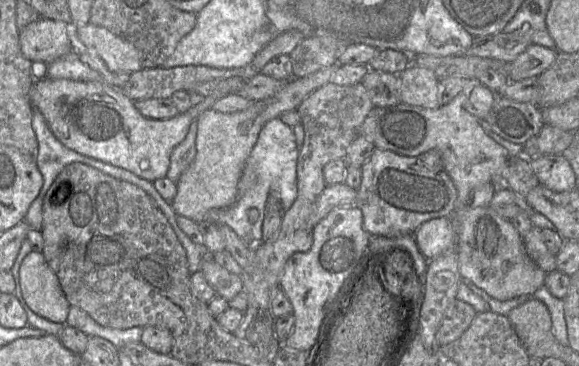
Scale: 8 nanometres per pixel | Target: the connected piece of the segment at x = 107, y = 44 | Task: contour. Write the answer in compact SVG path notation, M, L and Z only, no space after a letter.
M88 23L77 29L77 36L86 48L96 51L113 73L134 73L143 68L136 47L106 28Z

